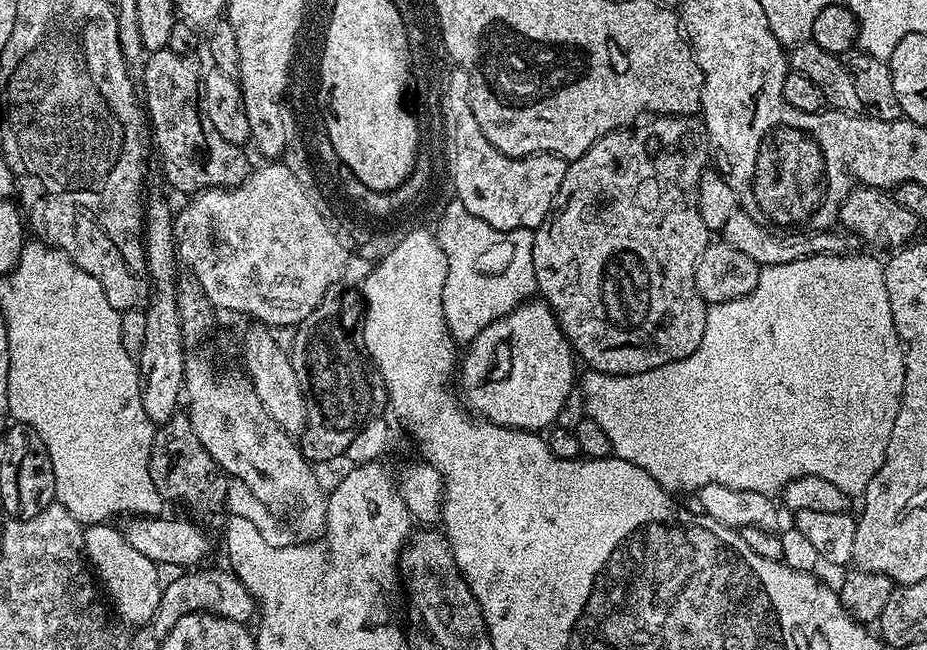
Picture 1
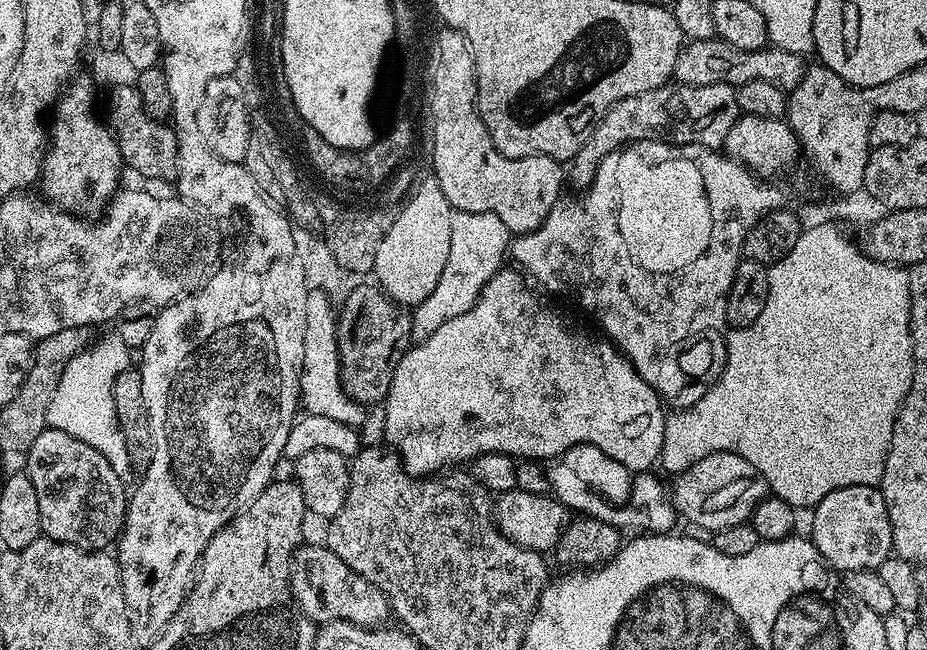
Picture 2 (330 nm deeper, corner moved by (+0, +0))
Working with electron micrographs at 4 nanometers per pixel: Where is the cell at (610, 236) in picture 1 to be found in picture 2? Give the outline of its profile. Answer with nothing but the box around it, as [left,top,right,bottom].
[567,83,741,190]

